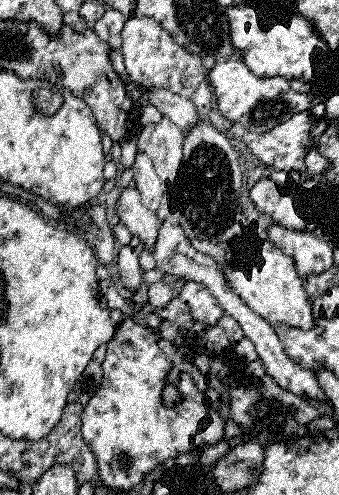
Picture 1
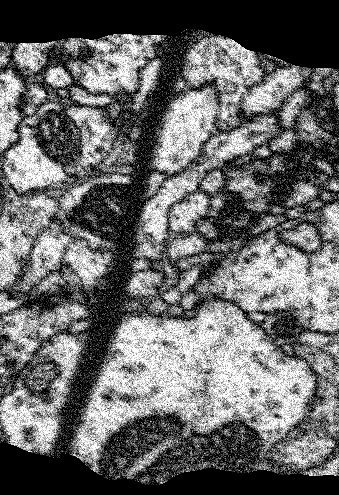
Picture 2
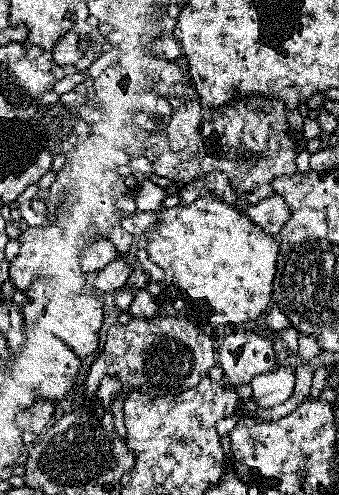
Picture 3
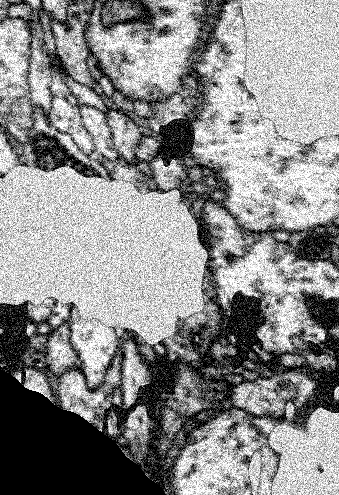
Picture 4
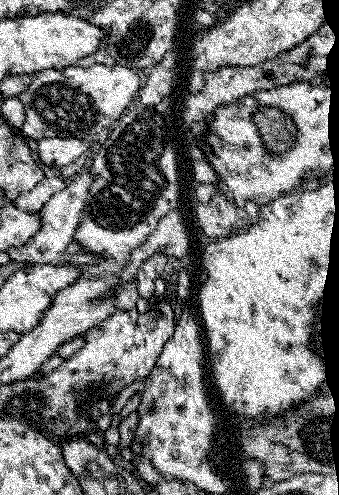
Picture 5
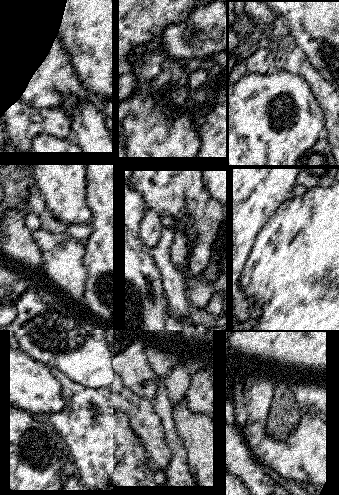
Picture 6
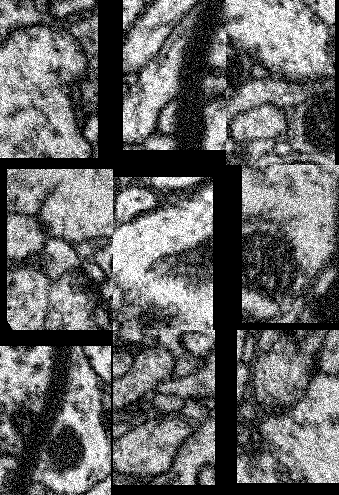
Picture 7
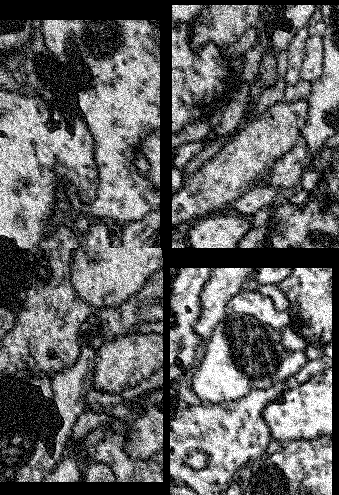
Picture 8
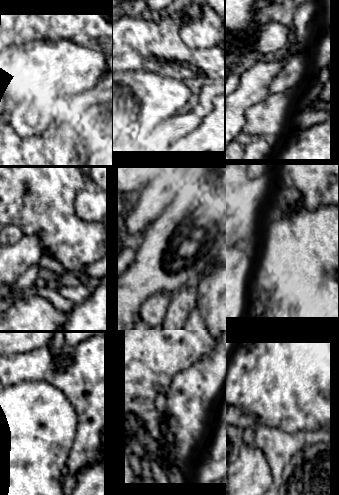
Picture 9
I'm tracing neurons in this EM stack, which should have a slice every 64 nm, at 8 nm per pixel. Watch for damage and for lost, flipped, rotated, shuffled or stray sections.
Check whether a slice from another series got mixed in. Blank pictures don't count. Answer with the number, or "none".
3

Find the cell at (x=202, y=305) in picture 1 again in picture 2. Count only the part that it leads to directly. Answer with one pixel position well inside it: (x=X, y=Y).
(x=183, y=216)

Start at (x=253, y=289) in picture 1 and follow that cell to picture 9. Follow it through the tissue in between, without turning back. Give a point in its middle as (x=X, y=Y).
(x=31, y=323)

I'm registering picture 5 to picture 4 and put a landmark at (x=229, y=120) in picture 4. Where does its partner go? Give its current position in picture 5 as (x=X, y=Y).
(x=249, y=255)

